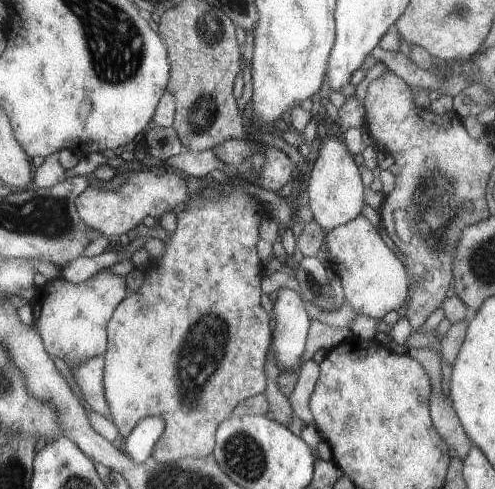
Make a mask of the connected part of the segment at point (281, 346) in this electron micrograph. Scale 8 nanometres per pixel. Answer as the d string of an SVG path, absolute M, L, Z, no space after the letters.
M280 289L274 303L276 327L273 328L272 350L282 370L297 368L305 354L311 319L304 302L299 293Z

